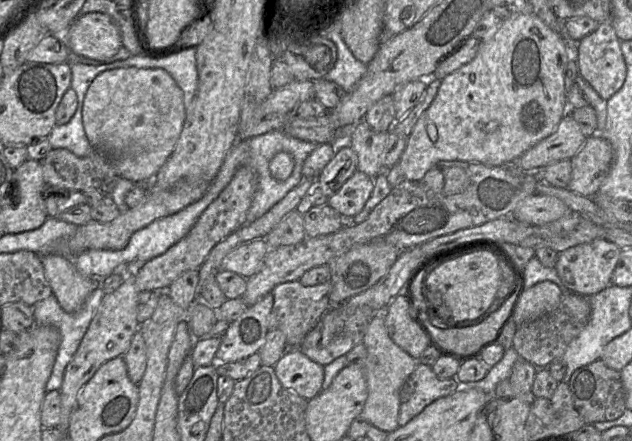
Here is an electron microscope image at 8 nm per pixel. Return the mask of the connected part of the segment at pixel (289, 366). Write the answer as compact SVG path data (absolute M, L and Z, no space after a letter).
M289 348L274 365L282 386L310 400L322 391L324 366L307 356L299 348Z

